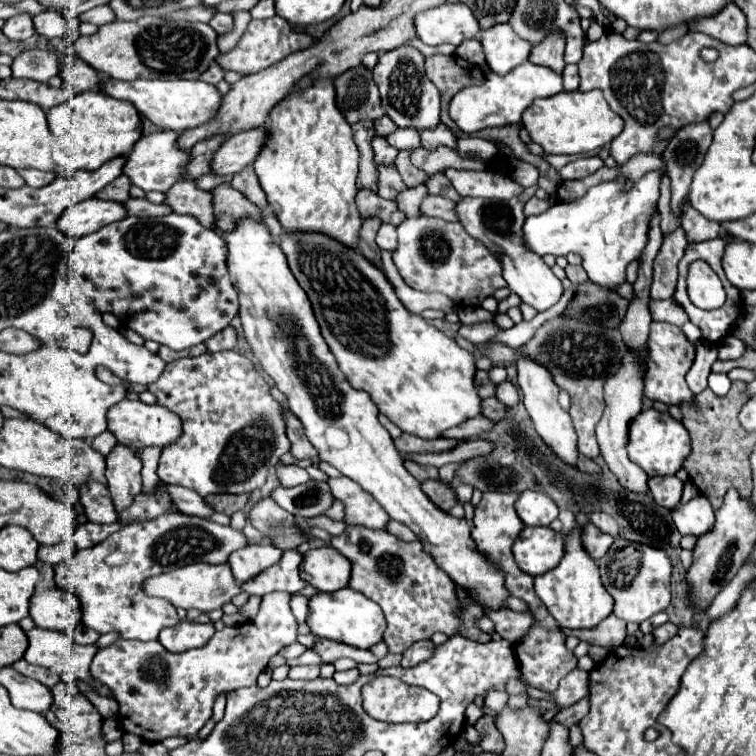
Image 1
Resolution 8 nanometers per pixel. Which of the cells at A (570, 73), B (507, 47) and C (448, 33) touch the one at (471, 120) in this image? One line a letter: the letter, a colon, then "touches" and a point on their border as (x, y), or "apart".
A: touches (562, 81)
B: touches (509, 70)
C: apart

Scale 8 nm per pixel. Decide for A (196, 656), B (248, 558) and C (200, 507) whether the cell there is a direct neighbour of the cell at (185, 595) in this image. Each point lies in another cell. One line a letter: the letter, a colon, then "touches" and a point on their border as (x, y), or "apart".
A: apart
B: touches (232, 573)
C: apart

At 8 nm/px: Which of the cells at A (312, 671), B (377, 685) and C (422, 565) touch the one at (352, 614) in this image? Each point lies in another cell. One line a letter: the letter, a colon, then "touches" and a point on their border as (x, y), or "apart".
A: apart
B: apart
C: touches (374, 602)

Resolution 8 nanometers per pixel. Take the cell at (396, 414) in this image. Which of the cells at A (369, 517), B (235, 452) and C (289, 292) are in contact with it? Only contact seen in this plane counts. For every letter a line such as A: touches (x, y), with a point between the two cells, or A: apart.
A: apart
B: apart
C: touches (322, 335)

